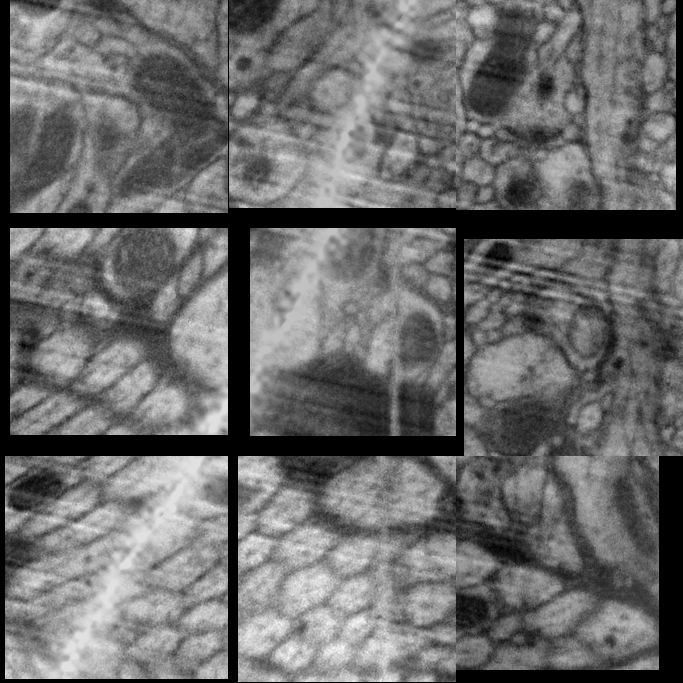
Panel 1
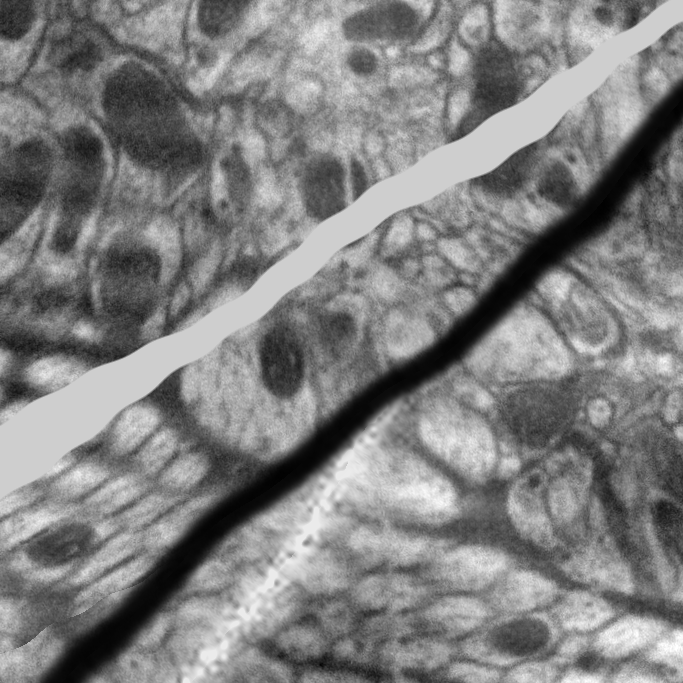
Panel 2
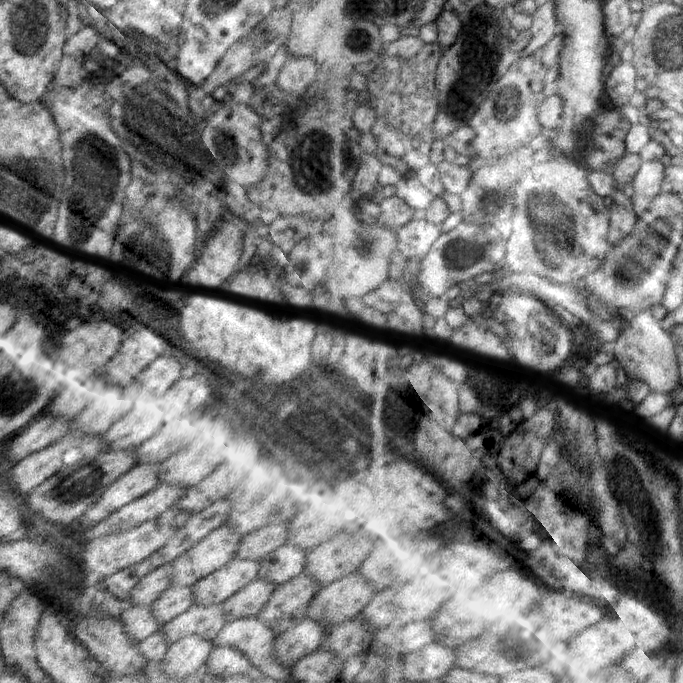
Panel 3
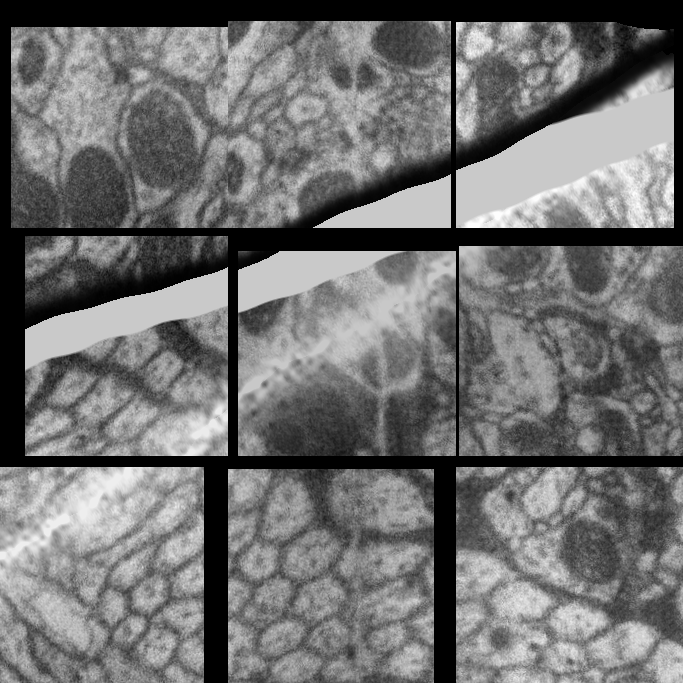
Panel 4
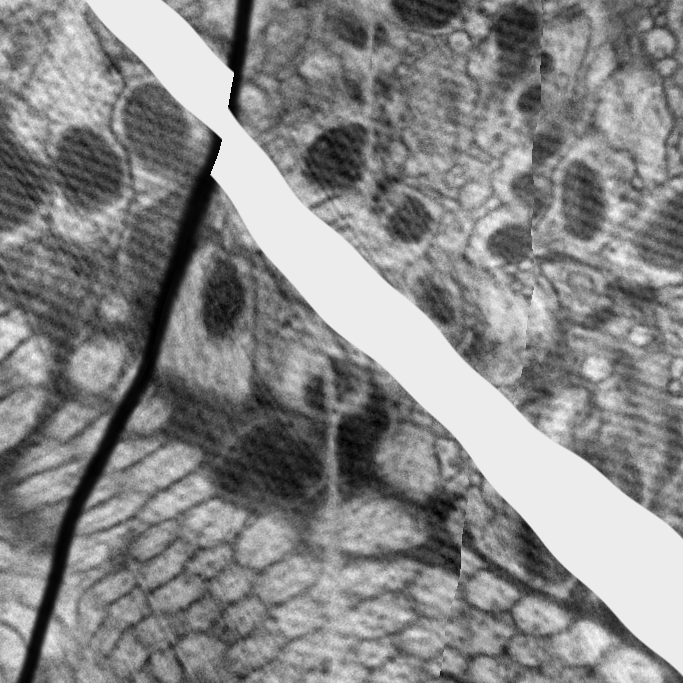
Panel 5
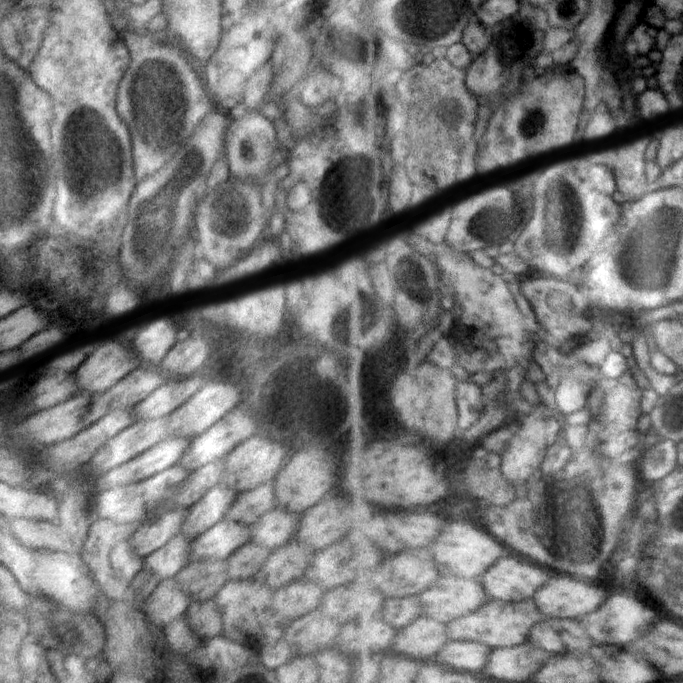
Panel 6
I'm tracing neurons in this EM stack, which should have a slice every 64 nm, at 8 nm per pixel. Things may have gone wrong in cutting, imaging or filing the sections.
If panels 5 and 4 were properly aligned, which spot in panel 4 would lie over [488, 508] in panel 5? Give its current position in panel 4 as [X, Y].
[526, 518]

